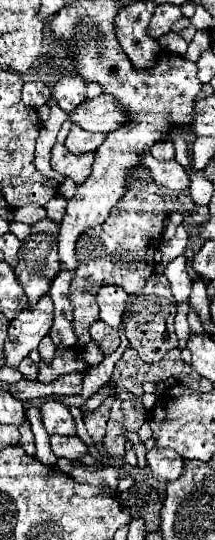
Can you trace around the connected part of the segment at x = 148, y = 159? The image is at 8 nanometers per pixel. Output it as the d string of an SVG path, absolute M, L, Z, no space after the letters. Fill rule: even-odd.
M150 151L140 161L150 171L156 185L176 189L176 191L182 191L182 189L190 187L190 177L188 177L188 173L184 171L184 167L178 161L156 161L150 155Z

